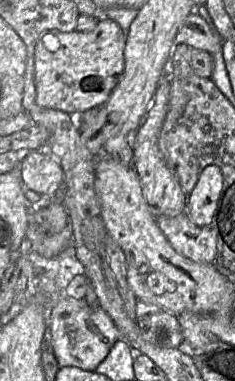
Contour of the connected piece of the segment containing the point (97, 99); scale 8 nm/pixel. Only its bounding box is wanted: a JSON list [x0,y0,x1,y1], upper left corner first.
[34,17,126,113]

